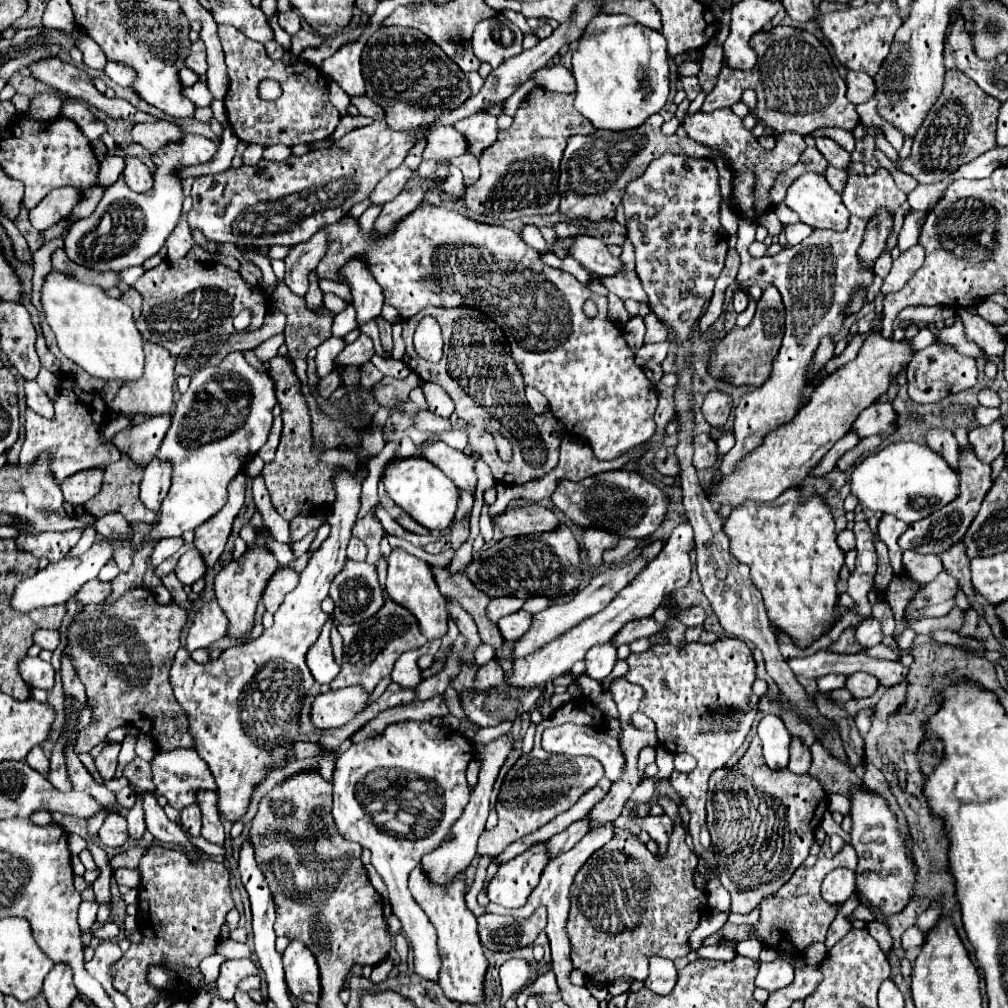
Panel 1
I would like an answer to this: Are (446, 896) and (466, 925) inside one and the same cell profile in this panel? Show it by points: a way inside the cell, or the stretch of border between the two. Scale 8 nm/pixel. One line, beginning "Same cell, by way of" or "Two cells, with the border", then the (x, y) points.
Same cell, by way of (466, 922)

